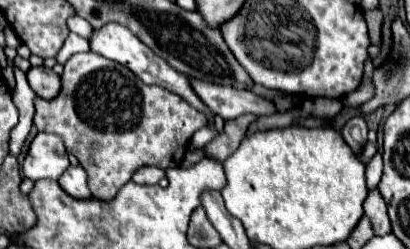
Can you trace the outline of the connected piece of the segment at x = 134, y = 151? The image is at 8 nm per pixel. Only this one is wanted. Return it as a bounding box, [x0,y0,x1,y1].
[34,51,206,201]

